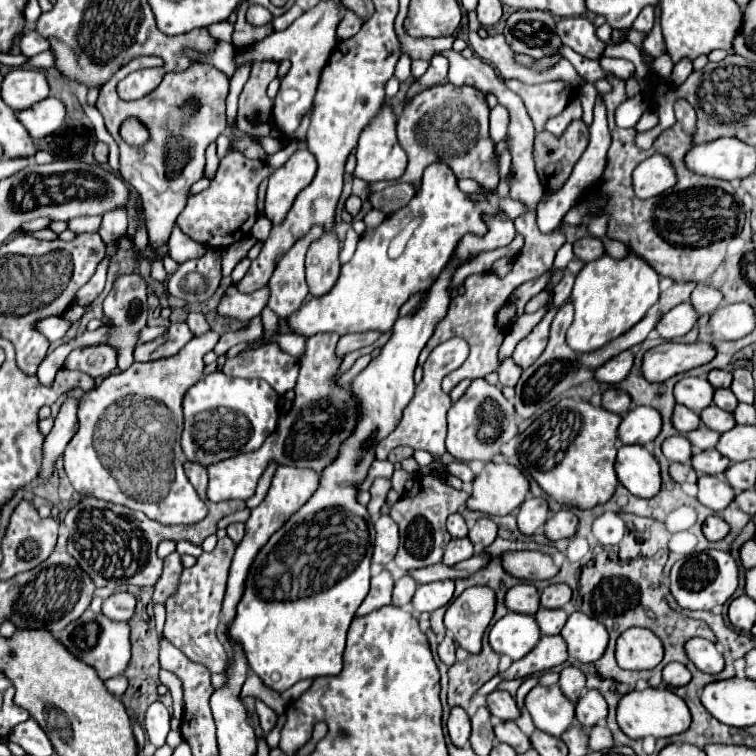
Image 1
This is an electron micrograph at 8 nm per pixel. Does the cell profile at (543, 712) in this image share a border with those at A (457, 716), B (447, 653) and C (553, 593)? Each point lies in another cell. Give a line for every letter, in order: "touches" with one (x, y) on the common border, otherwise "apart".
A: apart
B: apart
C: apart

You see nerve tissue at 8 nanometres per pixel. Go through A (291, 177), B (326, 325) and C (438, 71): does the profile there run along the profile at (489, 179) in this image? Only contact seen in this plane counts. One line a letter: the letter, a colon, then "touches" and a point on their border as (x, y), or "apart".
A: apart
B: touches (443, 163)
C: touches (427, 88)

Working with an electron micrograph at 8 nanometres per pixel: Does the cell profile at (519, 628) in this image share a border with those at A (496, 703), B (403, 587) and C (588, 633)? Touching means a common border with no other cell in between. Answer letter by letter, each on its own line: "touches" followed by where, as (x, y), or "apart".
A: apart
B: apart
C: apart

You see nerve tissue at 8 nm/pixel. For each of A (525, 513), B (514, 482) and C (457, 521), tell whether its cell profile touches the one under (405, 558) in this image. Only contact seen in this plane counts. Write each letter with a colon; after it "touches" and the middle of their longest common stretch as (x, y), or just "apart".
A: apart
B: touches (468, 497)
C: touches (446, 525)

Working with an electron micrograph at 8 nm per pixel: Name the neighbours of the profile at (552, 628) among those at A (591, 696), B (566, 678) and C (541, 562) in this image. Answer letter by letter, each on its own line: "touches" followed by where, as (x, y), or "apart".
A: apart
B: apart
C: apart

